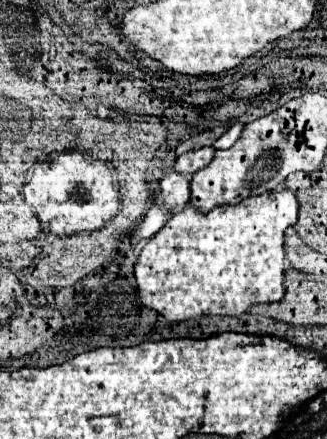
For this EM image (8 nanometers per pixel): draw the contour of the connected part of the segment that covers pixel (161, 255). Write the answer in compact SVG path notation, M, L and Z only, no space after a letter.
M289 189L251 195L237 205L221 205L209 213L201 213L193 205L187 205L185 209L173 213L165 227L141 249L139 261L135 263L135 279L141 303L161 313L167 321L185 321L199 315L239 317L253 303L281 301L285 297L283 233L289 225L297 223L297 215L299 203Z

